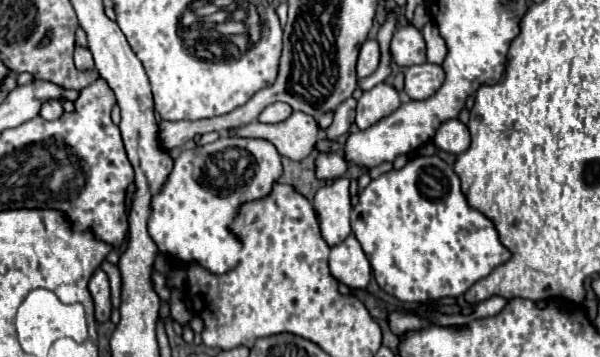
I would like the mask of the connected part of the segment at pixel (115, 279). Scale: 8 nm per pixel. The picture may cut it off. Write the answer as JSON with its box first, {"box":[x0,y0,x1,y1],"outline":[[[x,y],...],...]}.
{"box":[100,261,122,307],"outline":[[[104,261],[100,265],[100,269],[108,275],[110,279],[110,287],[112,287],[112,305],[118,307],[120,305],[120,291],[122,291],[122,281],[120,281],[120,269],[114,265],[114,263],[108,263]]]}

